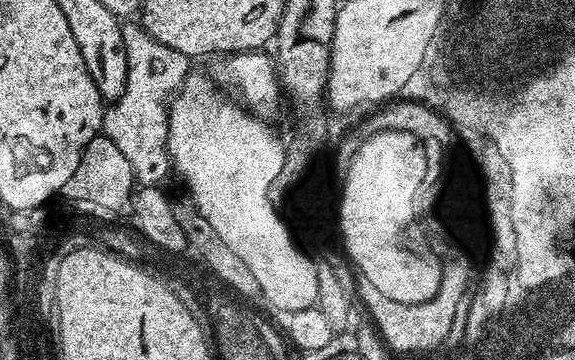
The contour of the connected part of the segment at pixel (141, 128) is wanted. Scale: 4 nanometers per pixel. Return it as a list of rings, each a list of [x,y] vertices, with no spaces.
[[[125,22],[121,29],[128,60],[126,87],[121,97],[105,108],[102,133],[126,155],[133,178],[141,186],[159,186],[173,168],[168,155],[168,110],[174,94],[190,76],[190,59],[159,43],[137,22]]]

